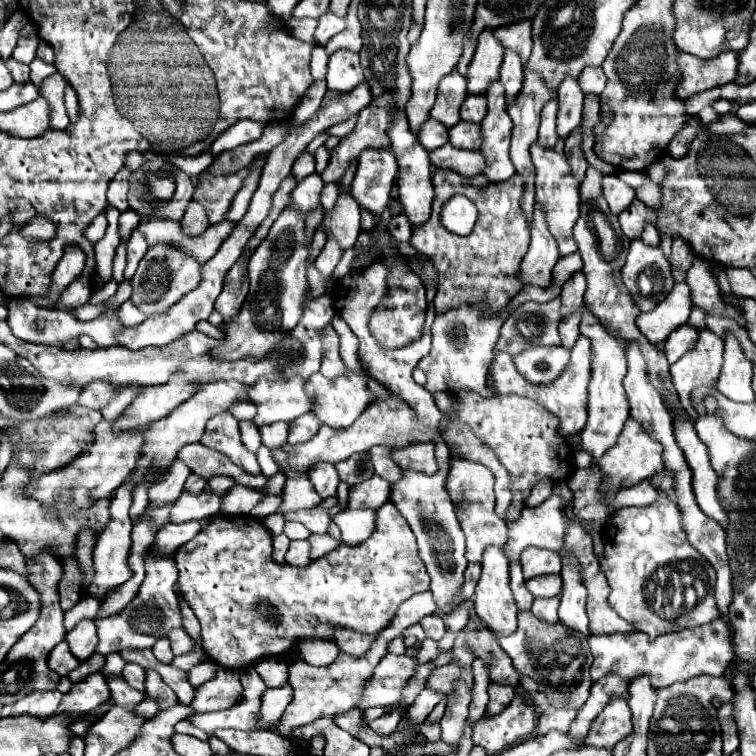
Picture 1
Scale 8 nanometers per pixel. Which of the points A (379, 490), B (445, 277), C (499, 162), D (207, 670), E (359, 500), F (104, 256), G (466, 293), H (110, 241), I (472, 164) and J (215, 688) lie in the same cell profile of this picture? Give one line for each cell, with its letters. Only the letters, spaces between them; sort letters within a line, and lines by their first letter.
A E
B G
C
D
F H
I
J

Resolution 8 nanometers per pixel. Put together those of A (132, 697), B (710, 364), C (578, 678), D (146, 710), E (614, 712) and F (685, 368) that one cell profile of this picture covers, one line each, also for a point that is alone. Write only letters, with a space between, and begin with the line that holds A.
A
B F
C
D
E

